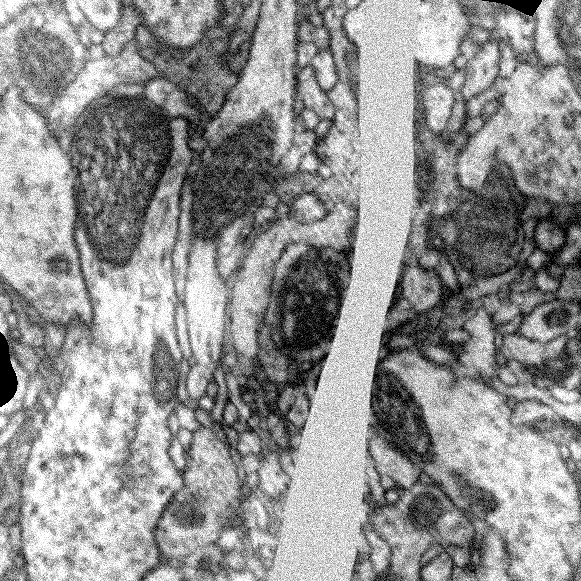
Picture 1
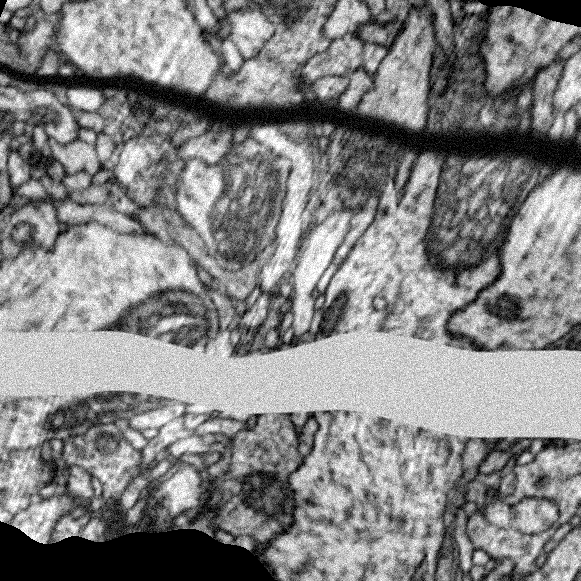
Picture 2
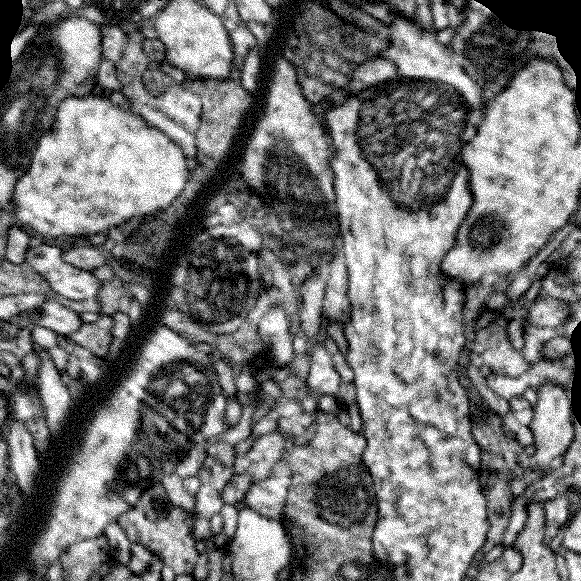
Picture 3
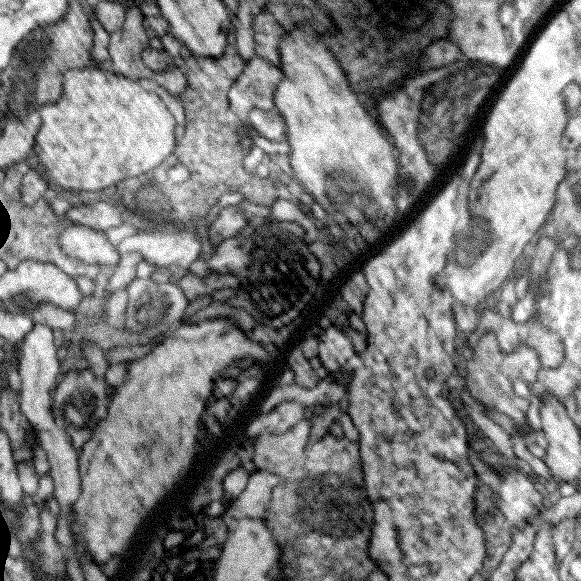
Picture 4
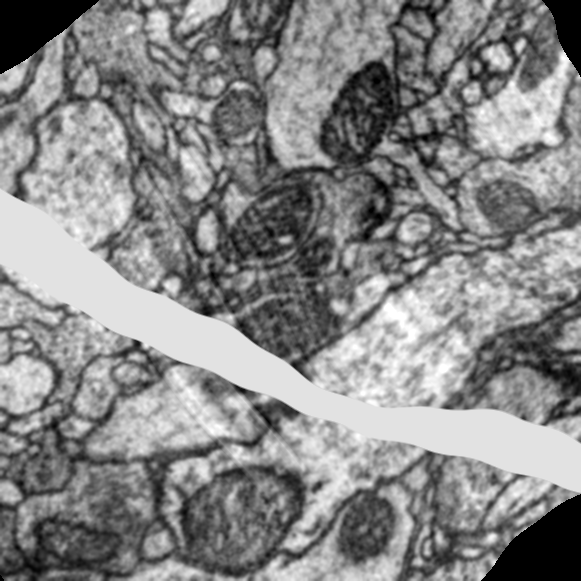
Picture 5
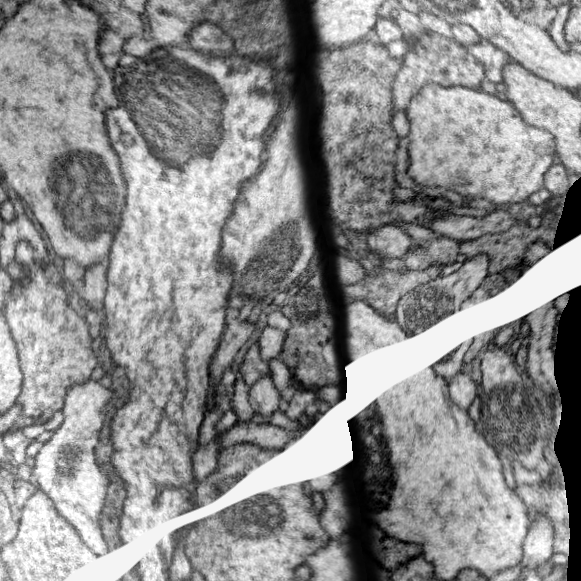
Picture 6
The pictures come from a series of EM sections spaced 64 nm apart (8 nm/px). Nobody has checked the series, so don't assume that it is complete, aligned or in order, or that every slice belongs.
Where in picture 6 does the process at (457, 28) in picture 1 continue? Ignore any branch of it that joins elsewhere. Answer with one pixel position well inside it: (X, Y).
(344, 11)

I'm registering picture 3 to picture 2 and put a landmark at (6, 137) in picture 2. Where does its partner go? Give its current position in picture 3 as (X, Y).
(24, 345)

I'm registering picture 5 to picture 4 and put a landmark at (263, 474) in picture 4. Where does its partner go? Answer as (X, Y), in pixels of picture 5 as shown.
(467, 141)

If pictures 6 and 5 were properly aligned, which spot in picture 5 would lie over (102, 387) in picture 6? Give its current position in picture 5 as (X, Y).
(511, 350)

